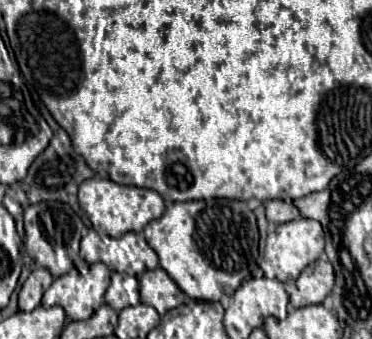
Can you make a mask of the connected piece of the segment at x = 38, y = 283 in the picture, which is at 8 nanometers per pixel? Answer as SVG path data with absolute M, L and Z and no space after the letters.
M35 269L23 283L19 291L19 311L33 311L41 305L41 297L45 289L53 283L53 277L47 269Z

